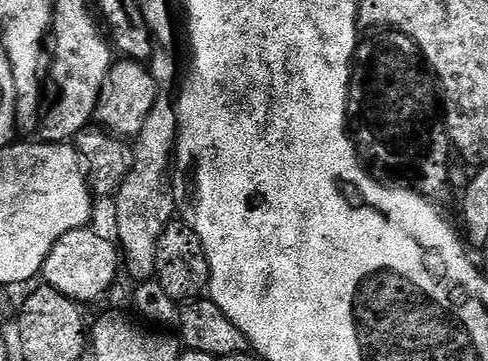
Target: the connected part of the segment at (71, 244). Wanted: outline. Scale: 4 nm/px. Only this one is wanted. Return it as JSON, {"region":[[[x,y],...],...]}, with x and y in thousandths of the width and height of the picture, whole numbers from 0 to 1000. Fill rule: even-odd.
{"region":[[[191,629],[158,632],[123,659],[115,681],[98,704],[82,765],[92,795],[113,798],[123,814],[178,848],[191,831],[201,831],[234,787],[242,753],[246,765],[246,690],[232,662],[191,643]]]}

